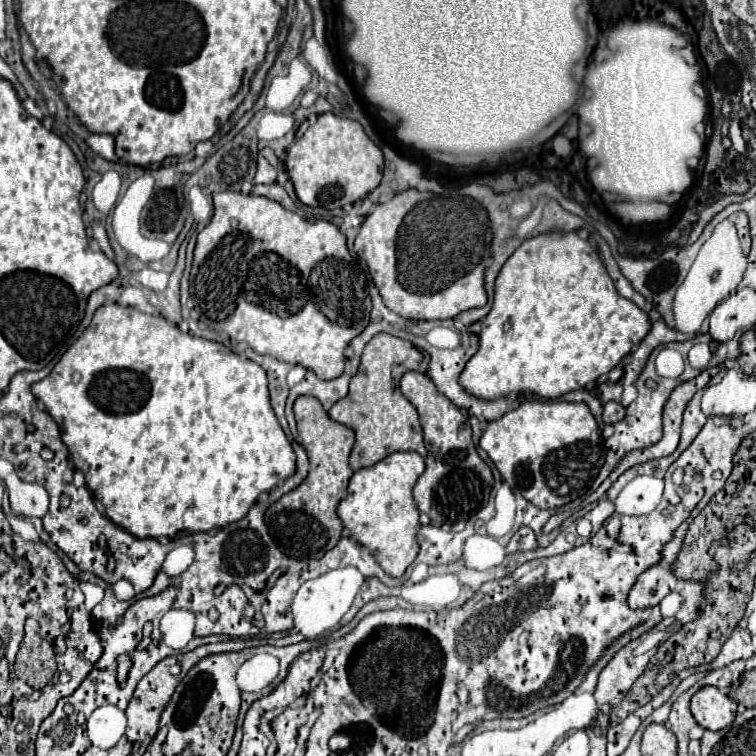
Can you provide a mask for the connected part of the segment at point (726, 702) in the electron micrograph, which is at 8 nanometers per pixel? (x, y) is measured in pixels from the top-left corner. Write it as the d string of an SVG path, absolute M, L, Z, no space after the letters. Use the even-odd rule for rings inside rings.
M714 686L700 688L690 702L694 720L706 730L722 730L736 716L736 702Z

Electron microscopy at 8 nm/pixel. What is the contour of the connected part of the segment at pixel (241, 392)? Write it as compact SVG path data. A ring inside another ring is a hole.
M108 302L96 310L92 324L68 348L68 352L60 358L54 370L44 380L32 384L32 394L40 402L44 402L48 414L60 426L62 442L66 444L72 462L80 472L86 474L86 486L90 488L94 498L104 506L106 516L116 526L124 528L126 532L130 532L134 538L140 540L158 538L158 536L176 538L182 532L196 534L196 532L208 532L210 528L222 528L226 524L232 524L244 518L244 514L252 508L252 504L262 492L272 490L274 486L278 486L280 482L284 482L296 472L296 454L270 406L268 378L266 378L266 370L260 364L248 358L240 358L224 344L186 334L176 324L170 324L162 316L144 314L136 308L126 308L116 302Z

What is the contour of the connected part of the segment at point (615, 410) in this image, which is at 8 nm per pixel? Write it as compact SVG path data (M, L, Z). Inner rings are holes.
M606 402L606 404L604 404L604 414L602 414L602 418L604 418L606 424L616 424L616 422L620 422L620 420L624 418L624 414L626 414L626 408L624 408L620 402Z

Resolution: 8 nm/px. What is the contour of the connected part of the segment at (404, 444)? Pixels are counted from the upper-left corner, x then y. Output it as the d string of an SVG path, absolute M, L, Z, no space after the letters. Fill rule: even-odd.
M376 334L366 344L358 374L350 382L348 396L330 408L332 420L356 432L356 444L350 456L350 466L354 470L374 466L382 458L400 450L414 450L422 456L428 454L416 406L400 390L400 378L410 370L426 372L428 358L430 356L424 350L418 350L412 342L392 334Z

